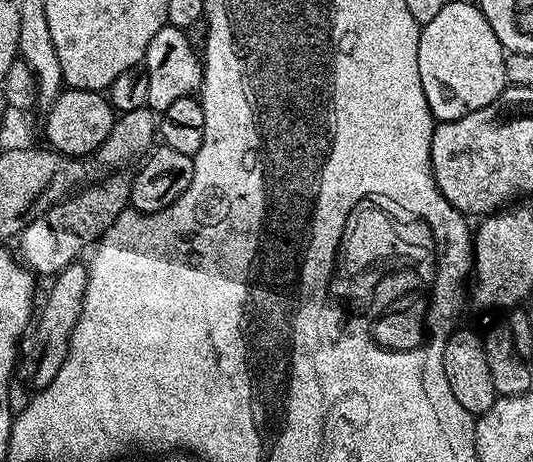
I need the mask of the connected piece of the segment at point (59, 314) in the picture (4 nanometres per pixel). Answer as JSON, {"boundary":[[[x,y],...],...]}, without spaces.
{"boundary":[[[84,263],[67,265],[62,272],[57,273],[51,282],[52,290],[49,291],[44,306],[41,309],[39,306],[34,324],[21,340],[18,346],[18,377],[21,377],[32,391],[46,389],[53,381],[54,375],[58,375],[60,365],[68,354],[74,323],[78,323],[78,315],[82,311],[87,282],[88,266]]]}

